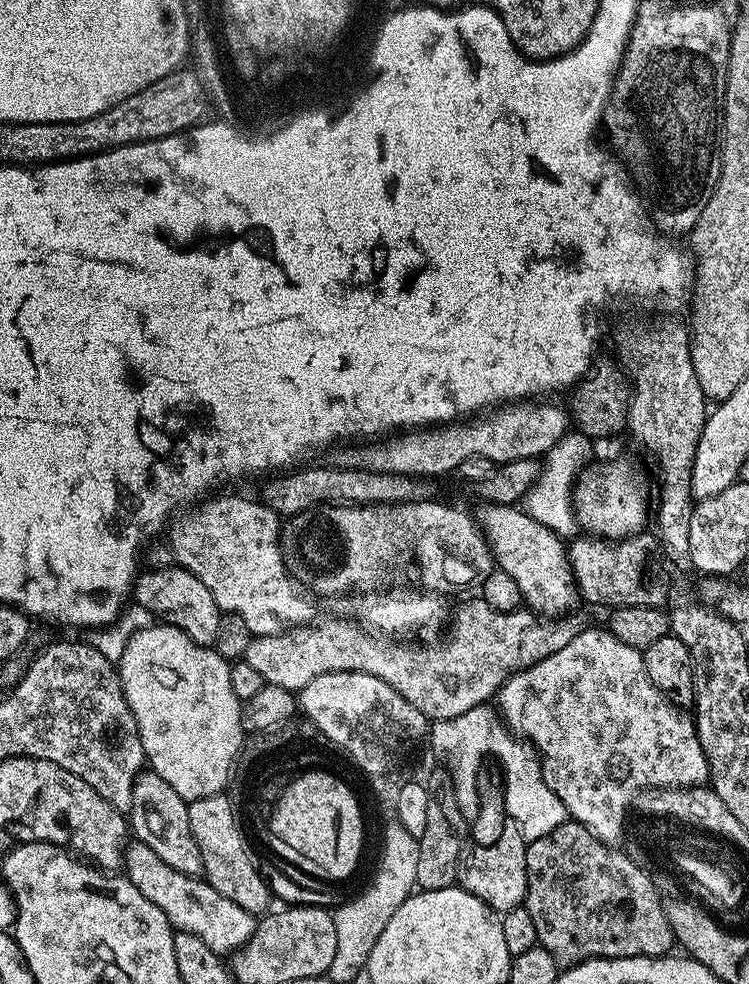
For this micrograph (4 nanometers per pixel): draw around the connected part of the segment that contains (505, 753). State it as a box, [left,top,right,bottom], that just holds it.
[428,703,542,769]

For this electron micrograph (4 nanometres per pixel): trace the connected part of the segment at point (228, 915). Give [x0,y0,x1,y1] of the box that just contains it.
[122,842,257,954]

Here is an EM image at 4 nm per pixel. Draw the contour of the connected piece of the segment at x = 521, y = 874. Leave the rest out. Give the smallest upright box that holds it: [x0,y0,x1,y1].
[456,818,528,914]

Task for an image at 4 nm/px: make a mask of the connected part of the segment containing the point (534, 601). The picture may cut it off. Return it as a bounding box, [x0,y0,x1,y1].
[474,505,582,618]

